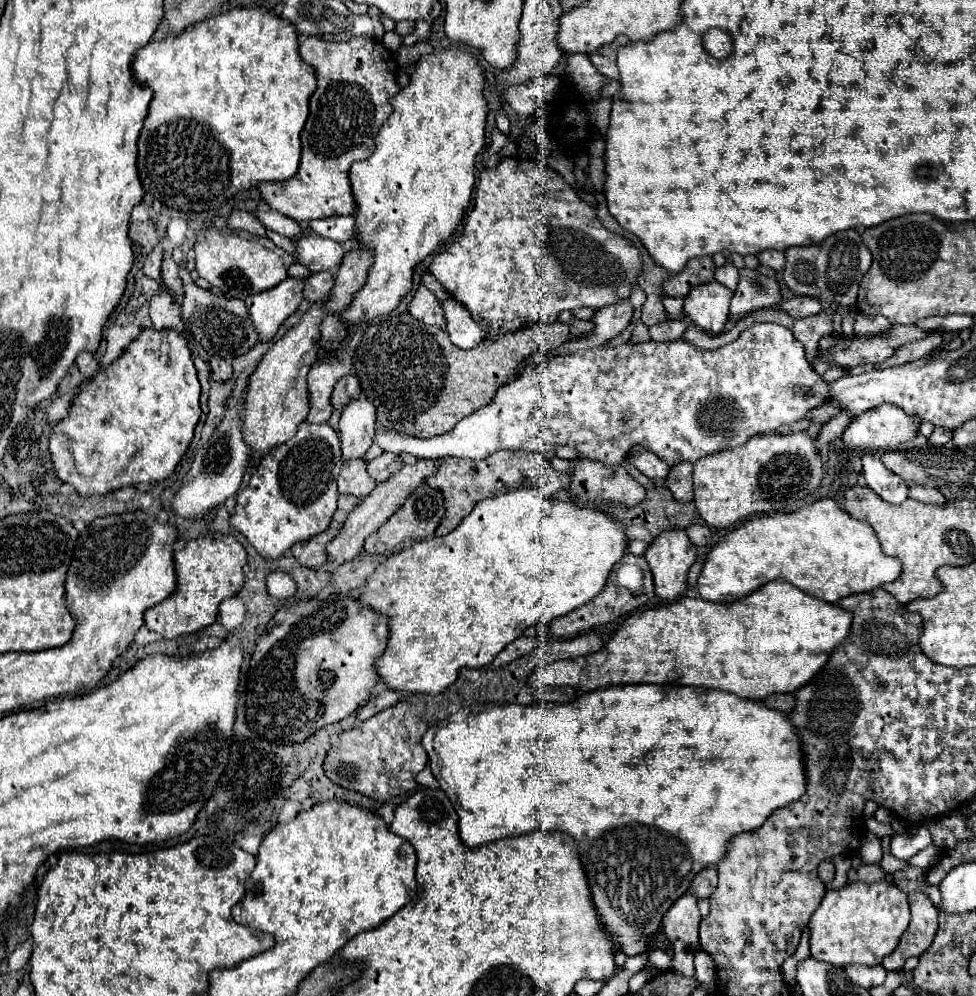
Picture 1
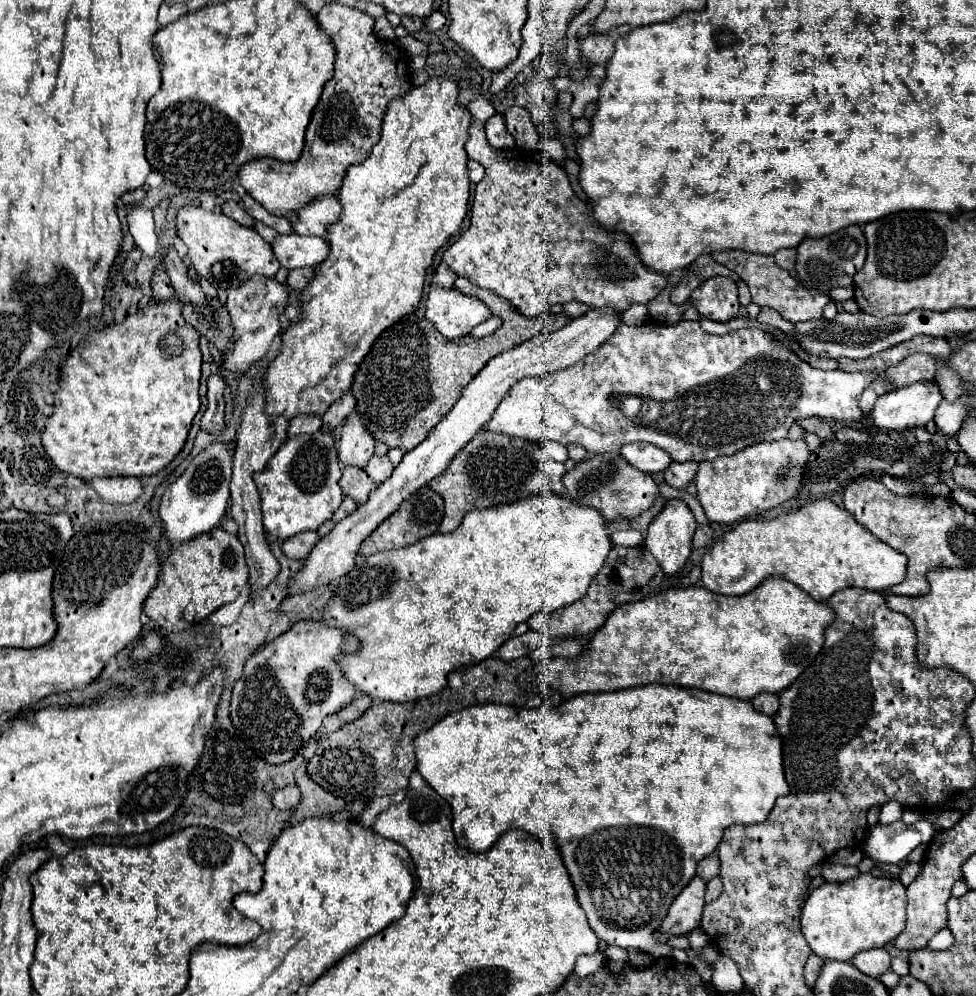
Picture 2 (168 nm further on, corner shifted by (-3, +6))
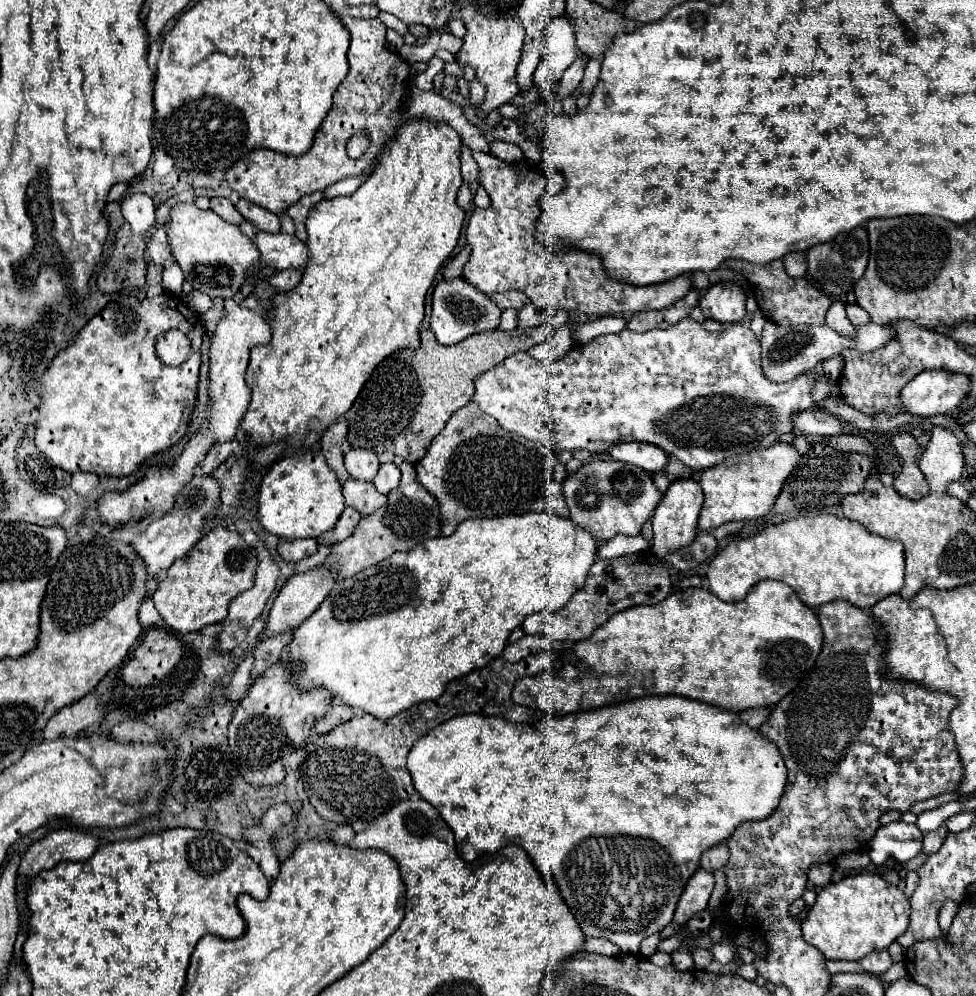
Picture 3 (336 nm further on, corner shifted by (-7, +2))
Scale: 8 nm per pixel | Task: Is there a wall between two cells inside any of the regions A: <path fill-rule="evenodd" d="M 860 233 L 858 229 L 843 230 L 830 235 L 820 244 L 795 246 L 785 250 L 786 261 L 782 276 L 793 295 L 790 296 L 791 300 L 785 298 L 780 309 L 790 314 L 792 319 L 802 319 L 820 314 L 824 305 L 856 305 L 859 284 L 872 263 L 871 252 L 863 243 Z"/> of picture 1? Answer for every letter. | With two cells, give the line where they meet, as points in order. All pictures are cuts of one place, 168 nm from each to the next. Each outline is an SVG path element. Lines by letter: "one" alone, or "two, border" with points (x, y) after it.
A: two, border (792, 295), (814, 297), (824, 304)

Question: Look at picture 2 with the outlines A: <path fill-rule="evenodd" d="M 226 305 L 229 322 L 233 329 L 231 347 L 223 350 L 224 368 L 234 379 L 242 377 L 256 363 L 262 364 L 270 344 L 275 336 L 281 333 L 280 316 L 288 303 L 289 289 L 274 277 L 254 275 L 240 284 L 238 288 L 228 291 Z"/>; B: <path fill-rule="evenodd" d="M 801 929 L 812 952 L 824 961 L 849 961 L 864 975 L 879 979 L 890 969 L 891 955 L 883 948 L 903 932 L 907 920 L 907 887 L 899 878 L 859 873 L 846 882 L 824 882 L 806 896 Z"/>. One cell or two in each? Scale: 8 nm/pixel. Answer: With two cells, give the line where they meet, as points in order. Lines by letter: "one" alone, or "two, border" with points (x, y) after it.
A: one
B: two, border (882, 947), (864, 949), (848, 960)

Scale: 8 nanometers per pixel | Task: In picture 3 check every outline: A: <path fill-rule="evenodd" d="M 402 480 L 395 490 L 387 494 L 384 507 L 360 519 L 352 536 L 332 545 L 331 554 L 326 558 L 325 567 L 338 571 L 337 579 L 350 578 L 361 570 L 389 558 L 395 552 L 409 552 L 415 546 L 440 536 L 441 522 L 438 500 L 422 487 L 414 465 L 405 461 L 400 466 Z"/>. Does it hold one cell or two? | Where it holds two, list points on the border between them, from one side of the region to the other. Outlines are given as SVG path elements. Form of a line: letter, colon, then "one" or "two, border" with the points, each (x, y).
A: one

